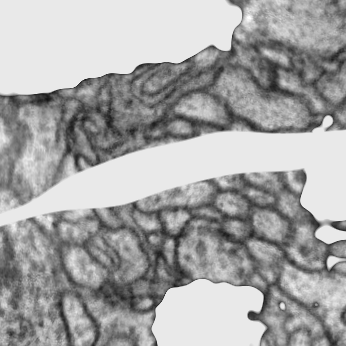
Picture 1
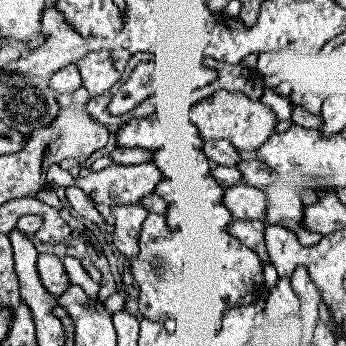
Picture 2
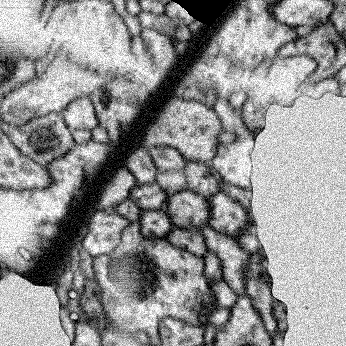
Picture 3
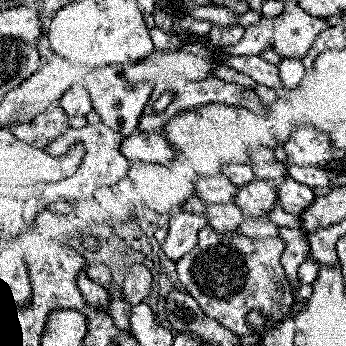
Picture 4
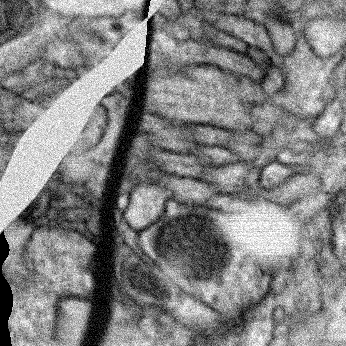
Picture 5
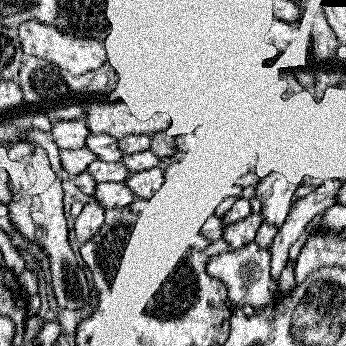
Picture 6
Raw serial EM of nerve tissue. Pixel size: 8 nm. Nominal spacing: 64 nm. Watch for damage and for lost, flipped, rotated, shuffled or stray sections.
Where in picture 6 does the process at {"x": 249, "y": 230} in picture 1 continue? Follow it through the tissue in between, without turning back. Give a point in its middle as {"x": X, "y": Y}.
{"x": 110, "y": 194}

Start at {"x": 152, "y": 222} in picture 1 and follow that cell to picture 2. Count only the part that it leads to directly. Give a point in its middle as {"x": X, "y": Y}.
{"x": 79, "y": 199}

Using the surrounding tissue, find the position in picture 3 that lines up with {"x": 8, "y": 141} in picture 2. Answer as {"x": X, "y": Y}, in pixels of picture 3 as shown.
{"x": 27, "y": 174}

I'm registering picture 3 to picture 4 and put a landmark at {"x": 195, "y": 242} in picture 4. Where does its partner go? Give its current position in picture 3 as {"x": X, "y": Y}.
{"x": 114, "y": 242}

